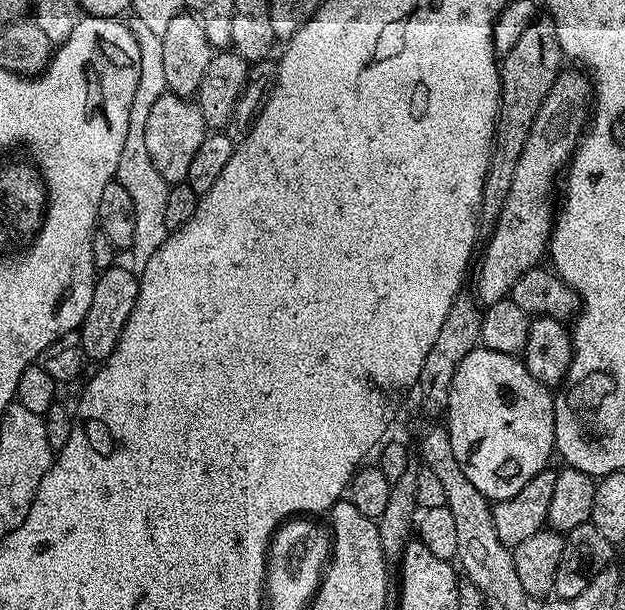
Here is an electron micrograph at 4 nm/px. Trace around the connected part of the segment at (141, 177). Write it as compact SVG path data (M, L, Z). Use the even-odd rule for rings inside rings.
M133 18L130 23L132 35L136 38L140 50L140 68L138 69L138 85L134 89L134 101L130 105L130 121L126 129L126 145L120 154L115 182L120 183L130 193L130 201L134 201L134 241L130 248L131 266L143 269L146 261L158 253L162 241L166 241L169 231L166 229L166 197L170 184L154 169L150 155L146 153L146 117L150 117L150 109L154 101L168 91L166 73L162 62L162 41L160 36L142 25L142 21Z

